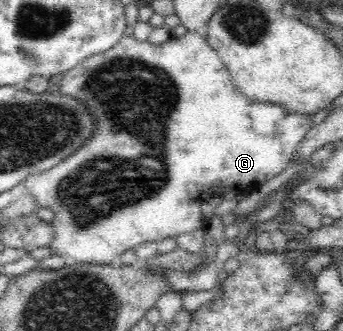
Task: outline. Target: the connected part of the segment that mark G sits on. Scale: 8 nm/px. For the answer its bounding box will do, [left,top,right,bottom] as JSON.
[16,26,315,265]

